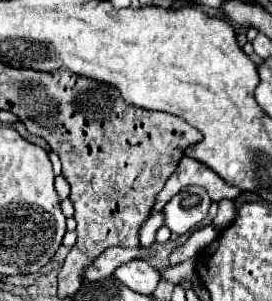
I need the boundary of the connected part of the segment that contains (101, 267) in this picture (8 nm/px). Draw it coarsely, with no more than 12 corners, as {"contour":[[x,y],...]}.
{"contour":[[110,247],[84,279],[106,279],[122,263],[154,257],[152,247]]}

